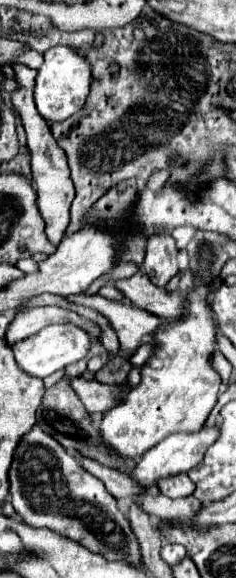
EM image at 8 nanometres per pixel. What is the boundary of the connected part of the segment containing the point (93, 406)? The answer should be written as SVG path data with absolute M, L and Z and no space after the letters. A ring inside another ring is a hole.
M133 366L127 374L125 384L103 384L97 380L73 378L71 386L77 392L87 412L107 412L113 406L121 404L125 396L141 382L141 366Z

